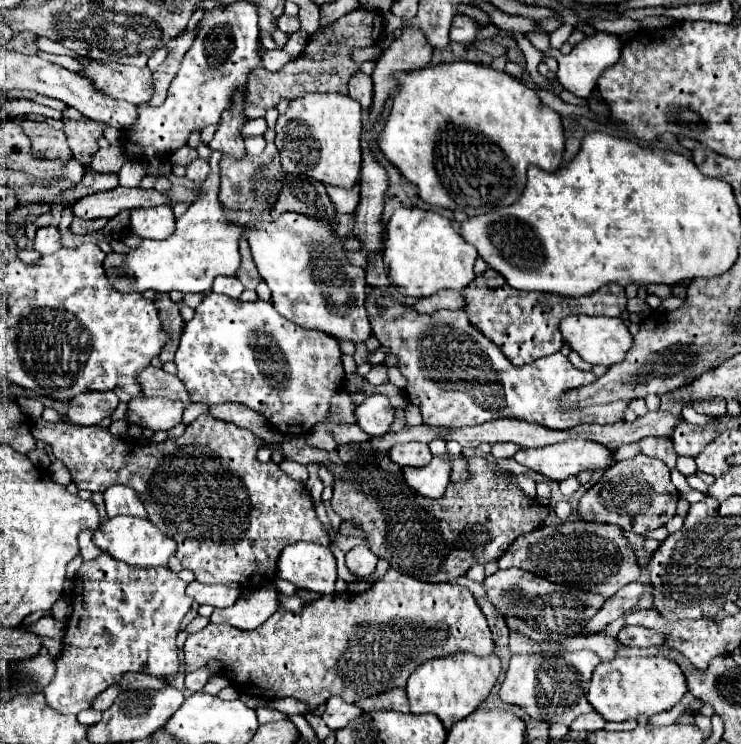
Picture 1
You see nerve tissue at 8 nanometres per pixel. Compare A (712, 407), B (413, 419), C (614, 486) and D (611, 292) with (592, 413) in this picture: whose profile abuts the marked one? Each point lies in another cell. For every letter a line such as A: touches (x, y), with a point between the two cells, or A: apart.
A: apart
B: touches (419, 410)
C: apart
D: touches (499, 347)

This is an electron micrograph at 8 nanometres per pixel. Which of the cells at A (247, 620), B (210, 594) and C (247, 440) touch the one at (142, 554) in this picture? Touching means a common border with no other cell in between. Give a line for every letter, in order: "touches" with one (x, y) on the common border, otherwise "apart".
A: apart
B: apart
C: touches (164, 534)

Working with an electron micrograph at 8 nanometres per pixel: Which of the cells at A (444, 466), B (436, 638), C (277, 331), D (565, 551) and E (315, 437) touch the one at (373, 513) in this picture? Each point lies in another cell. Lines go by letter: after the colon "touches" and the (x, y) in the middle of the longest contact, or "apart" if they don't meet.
A: touches (420, 494)
B: touches (418, 578)
C: touches (295, 434)
D: touches (518, 537)
E: touches (318, 448)

